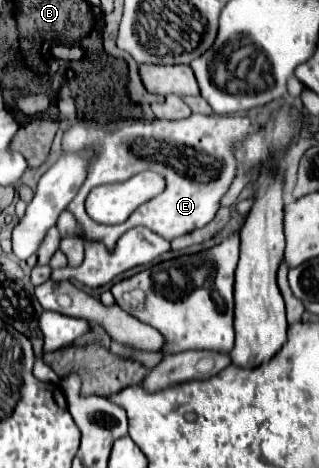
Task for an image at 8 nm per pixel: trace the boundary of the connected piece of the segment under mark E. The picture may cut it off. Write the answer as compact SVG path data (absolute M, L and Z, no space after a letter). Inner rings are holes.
M191 114L191 118L179 120L179 122L169 122L169 120L155 120L155 122L131 122L131 124L123 124L115 130L101 130L97 126L89 126L89 124L75 124L71 126L65 134L63 134L63 144L61 150L63 152L77 152L77 150L91 150L95 152L91 156L91 162L87 166L87 178L81 184L77 196L73 198L73 202L67 206L67 212L71 212L81 228L81 236L91 240L91 242L101 242L107 248L113 248L115 242L119 240L119 236L135 226L145 226L151 232L155 232L157 236L161 236L167 242L173 242L179 236L191 234L203 226L207 226L217 210L221 208L221 198L227 194L227 190L231 188L233 180L239 176L239 160L235 156L235 148L253 132L257 132L259 126L247 118L247 116L203 116L203 114ZM139 172L157 172L165 178L165 190L155 196L153 200L149 200L147 204L141 204L127 222L123 224L115 224L115 226L105 226L99 222L89 220L87 212L85 212L85 198L89 194L91 188L101 186L101 184L115 184L115 182L125 182L131 176L139 174Z

